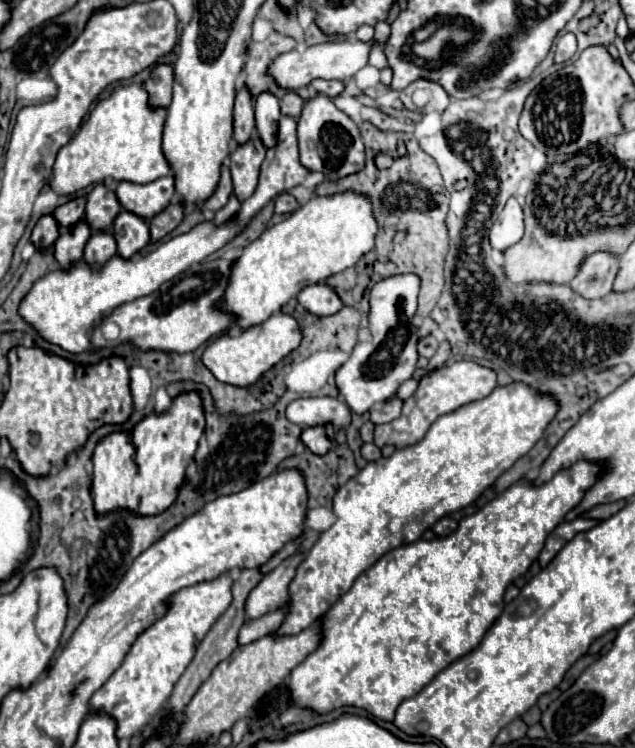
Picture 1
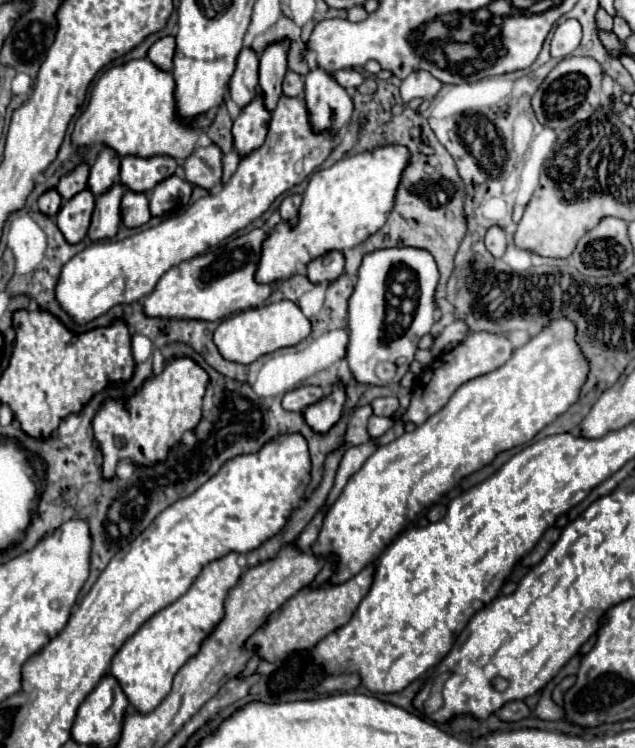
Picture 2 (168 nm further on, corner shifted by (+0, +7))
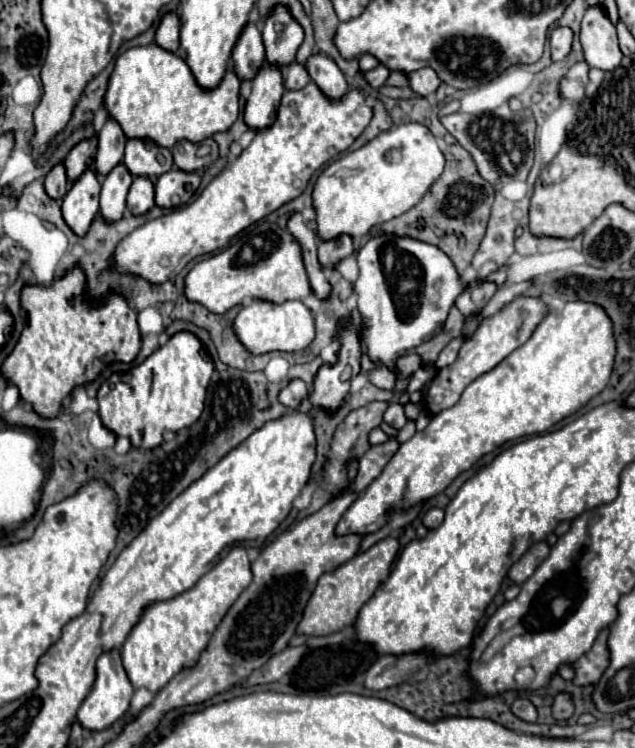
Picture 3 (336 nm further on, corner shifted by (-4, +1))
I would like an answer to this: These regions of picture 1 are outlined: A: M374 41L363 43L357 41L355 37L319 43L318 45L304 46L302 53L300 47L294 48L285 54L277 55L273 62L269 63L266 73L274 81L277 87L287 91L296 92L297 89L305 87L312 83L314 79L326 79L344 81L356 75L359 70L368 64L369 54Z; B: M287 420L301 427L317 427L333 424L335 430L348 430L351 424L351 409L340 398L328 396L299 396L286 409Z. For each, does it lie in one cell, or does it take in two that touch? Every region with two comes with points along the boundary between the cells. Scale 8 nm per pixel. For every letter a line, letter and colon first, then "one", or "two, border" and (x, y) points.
A: one
B: one

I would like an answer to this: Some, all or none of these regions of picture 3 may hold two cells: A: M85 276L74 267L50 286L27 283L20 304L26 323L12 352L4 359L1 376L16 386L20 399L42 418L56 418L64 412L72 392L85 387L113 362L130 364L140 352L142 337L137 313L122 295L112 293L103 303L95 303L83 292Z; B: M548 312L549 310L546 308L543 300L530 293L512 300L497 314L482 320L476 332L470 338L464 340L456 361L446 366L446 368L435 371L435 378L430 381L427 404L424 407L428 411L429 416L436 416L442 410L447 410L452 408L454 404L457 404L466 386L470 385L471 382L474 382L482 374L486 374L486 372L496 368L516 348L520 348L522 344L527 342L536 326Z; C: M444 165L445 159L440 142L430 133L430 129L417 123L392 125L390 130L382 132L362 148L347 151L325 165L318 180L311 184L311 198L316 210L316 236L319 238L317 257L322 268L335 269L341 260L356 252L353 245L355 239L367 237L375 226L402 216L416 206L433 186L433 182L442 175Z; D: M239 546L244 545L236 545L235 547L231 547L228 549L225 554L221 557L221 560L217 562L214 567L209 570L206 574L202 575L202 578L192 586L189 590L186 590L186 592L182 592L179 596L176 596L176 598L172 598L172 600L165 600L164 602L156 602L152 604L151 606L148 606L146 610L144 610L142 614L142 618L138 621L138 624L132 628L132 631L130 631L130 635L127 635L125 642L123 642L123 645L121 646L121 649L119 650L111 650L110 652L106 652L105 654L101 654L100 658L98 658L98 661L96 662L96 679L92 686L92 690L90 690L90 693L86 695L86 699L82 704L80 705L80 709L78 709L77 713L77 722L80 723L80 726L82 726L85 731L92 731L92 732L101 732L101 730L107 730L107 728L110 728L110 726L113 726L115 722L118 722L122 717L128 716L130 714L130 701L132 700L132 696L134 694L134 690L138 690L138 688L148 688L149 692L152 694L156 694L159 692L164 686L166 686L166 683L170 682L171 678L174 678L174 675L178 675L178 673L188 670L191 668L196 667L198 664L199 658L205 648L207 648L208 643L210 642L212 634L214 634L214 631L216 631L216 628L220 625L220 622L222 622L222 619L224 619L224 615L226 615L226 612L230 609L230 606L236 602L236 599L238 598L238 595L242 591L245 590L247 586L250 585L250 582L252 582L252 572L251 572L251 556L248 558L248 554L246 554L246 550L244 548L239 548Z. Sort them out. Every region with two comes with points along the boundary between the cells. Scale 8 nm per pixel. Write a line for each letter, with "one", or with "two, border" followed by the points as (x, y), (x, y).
A: one
B: one
C: two, border (353, 240), (348, 235), (343, 234), (328, 241), (319, 241)
D: two, border (119, 650), (123, 669), (129, 682), (135, 689)

